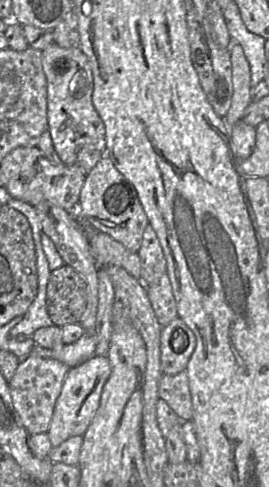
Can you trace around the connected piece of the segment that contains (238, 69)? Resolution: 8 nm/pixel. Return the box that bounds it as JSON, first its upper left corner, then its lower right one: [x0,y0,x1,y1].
[223,42,251,130]

